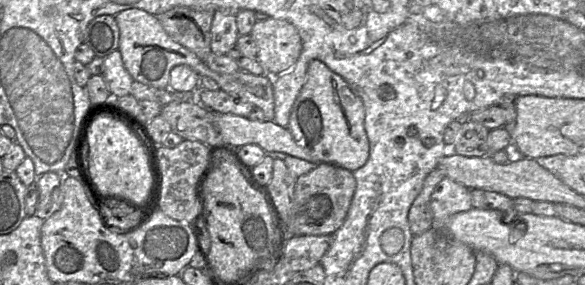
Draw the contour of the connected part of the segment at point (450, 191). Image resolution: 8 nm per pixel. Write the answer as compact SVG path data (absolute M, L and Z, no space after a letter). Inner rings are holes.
M445 177L433 190L430 207L434 224L445 223L453 215L472 208L471 190Z

